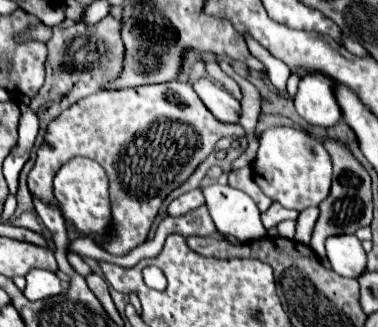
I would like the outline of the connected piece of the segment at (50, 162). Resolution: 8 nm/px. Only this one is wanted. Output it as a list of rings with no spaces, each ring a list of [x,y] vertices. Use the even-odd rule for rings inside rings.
[[[168,82],[168,84],[152,84],[144,88],[126,88],[120,92],[108,92],[100,90],[84,100],[78,100],[68,110],[64,110],[56,120],[48,124],[48,132],[44,136],[42,146],[38,148],[38,158],[34,168],[28,174],[28,188],[34,198],[40,198],[42,202],[59,208],[54,198],[52,178],[54,174],[72,158],[86,156],[96,160],[102,168],[106,168],[106,174],[110,178],[110,200],[112,200],[112,220],[110,230],[104,236],[96,236],[94,242],[114,254],[114,256],[126,256],[136,246],[144,244],[148,238],[148,232],[156,220],[156,214],[164,202],[164,198],[182,186],[198,168],[200,162],[206,160],[210,152],[214,152],[214,146],[224,136],[244,136],[244,128],[240,124],[224,124],[204,106],[200,96],[192,90],[188,82]]]

